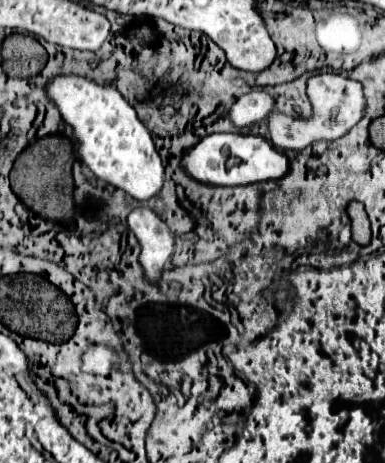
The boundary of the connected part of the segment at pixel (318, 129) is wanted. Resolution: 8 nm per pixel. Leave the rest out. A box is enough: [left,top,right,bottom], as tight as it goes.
[269,74,365,150]

